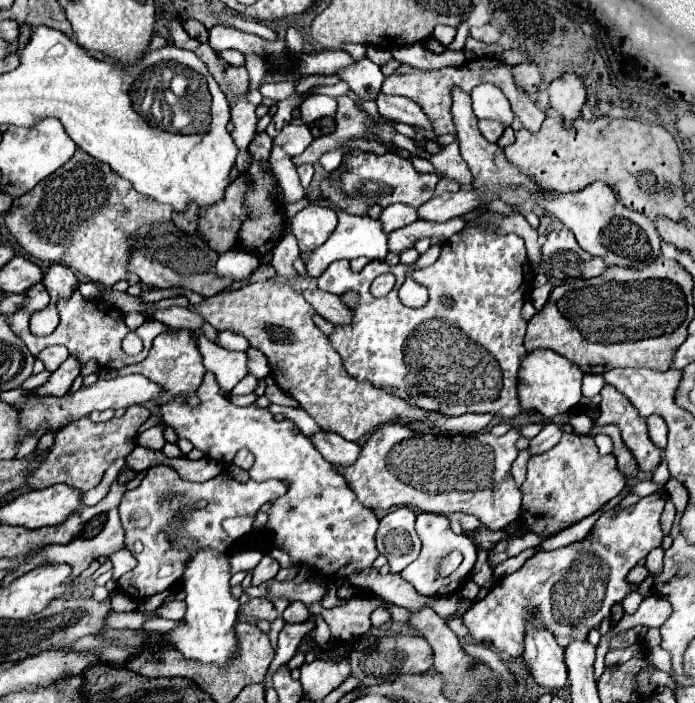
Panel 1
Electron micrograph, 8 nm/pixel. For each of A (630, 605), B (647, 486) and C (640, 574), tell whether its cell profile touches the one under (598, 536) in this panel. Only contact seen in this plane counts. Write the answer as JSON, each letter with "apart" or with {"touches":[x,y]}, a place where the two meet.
{"A":{"touches":[628,595]},"B":{"touches":[650,494]},"C":{"touches":[629,581]}}

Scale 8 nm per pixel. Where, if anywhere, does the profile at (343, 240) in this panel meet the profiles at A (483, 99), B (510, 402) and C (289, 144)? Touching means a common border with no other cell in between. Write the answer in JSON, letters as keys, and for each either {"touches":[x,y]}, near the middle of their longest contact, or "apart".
{"A":"apart","B":{"touches":[331,263]},"C":"apart"}

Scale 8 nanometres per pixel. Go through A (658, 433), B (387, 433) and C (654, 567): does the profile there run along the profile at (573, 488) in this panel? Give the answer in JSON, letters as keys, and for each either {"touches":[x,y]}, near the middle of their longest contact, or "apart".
{"A":"apart","B":{"touches":[520,503]},"C":"apart"}

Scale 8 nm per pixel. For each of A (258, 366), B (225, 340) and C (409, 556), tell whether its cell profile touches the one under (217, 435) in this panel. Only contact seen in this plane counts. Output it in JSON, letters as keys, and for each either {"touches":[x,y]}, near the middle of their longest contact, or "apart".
{"A":"apart","B":"apart","C":{"touches":[374,538]}}

